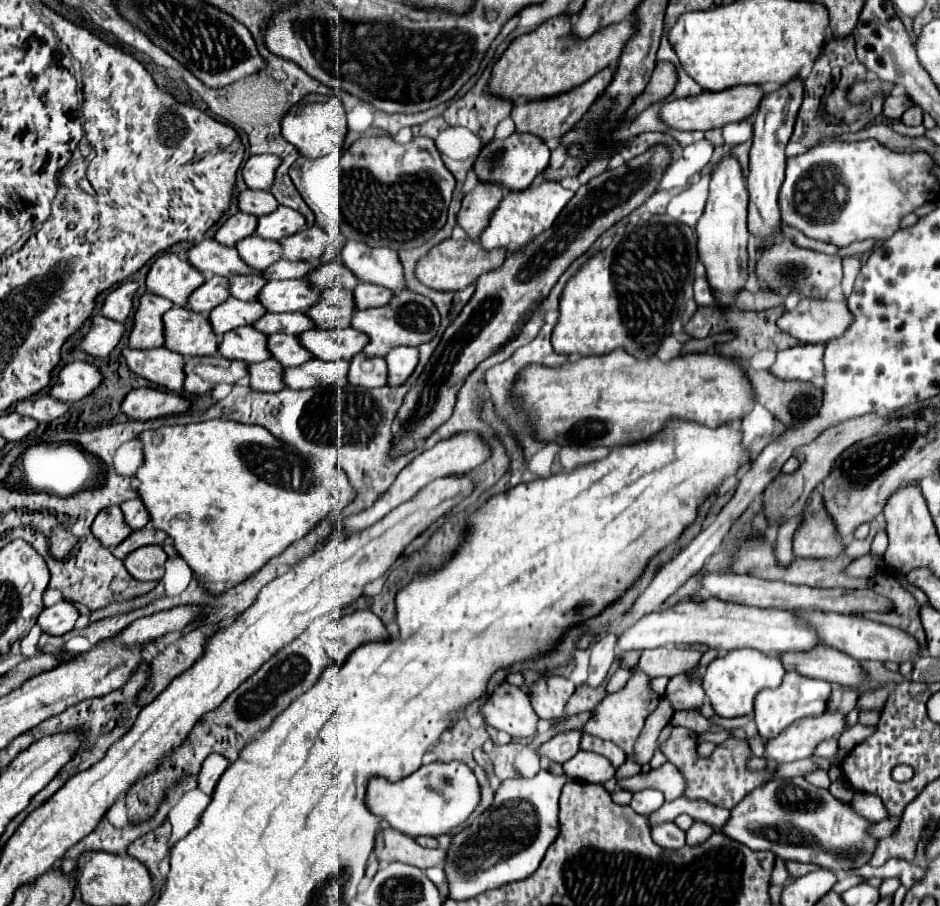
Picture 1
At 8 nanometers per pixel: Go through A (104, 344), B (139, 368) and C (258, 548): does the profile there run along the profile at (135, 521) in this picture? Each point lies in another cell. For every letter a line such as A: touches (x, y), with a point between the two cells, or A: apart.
A: apart
B: apart
C: touches (144, 507)

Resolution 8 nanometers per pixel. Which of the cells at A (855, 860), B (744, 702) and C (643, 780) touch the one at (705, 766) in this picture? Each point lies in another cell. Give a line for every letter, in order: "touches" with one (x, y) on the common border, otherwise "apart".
A: touches (751, 791)
B: apart
C: touches (680, 773)

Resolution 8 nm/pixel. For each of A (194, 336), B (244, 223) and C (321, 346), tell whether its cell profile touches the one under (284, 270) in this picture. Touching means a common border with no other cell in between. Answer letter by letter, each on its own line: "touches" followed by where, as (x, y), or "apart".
A: apart
B: apart
C: apart

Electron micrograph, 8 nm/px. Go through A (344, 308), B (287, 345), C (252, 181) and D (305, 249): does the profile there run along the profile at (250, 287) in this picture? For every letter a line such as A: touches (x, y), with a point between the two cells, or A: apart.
A: apart
B: apart
C: apart
D: apart

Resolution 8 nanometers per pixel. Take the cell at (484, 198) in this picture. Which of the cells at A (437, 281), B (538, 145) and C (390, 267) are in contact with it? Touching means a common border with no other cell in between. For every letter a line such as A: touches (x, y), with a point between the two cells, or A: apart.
A: touches (471, 239)
B: touches (493, 183)
C: apart

